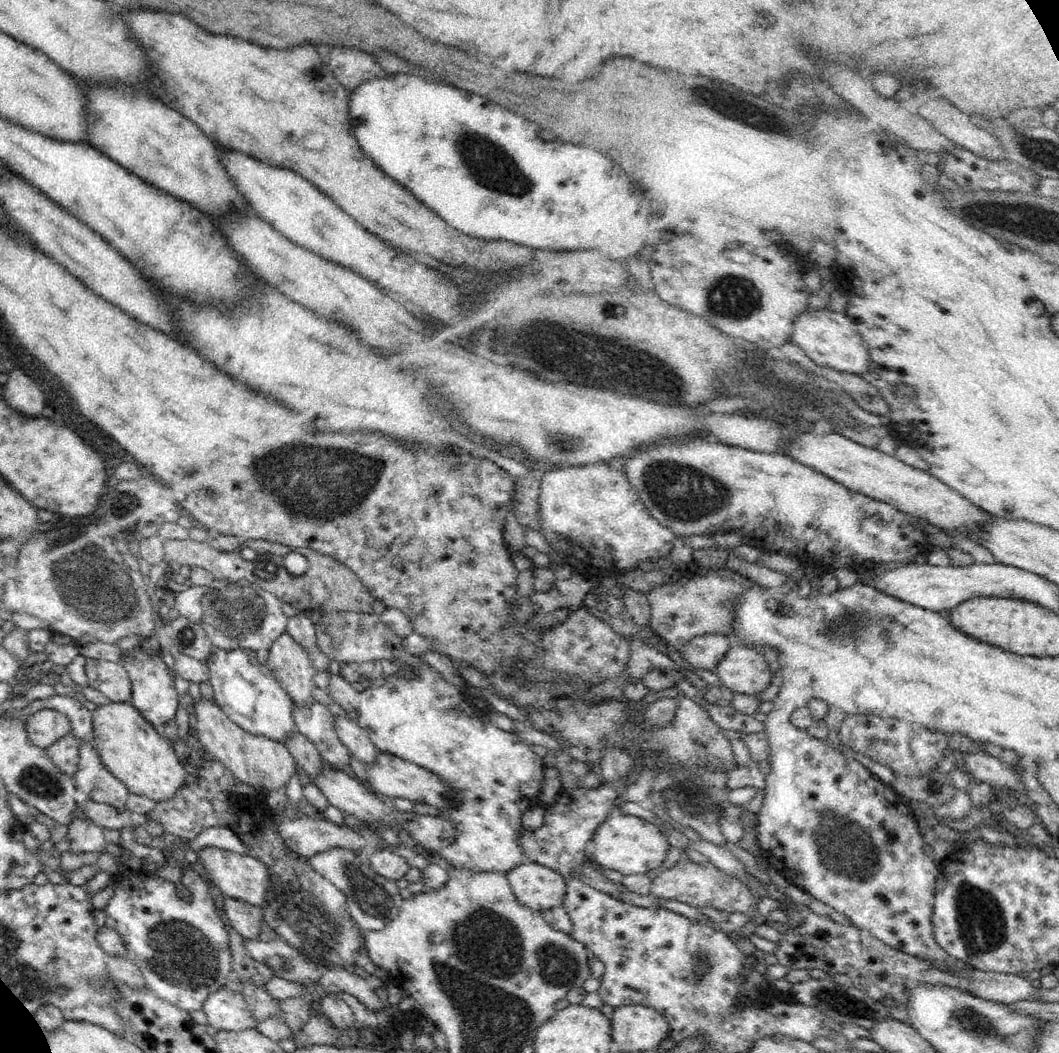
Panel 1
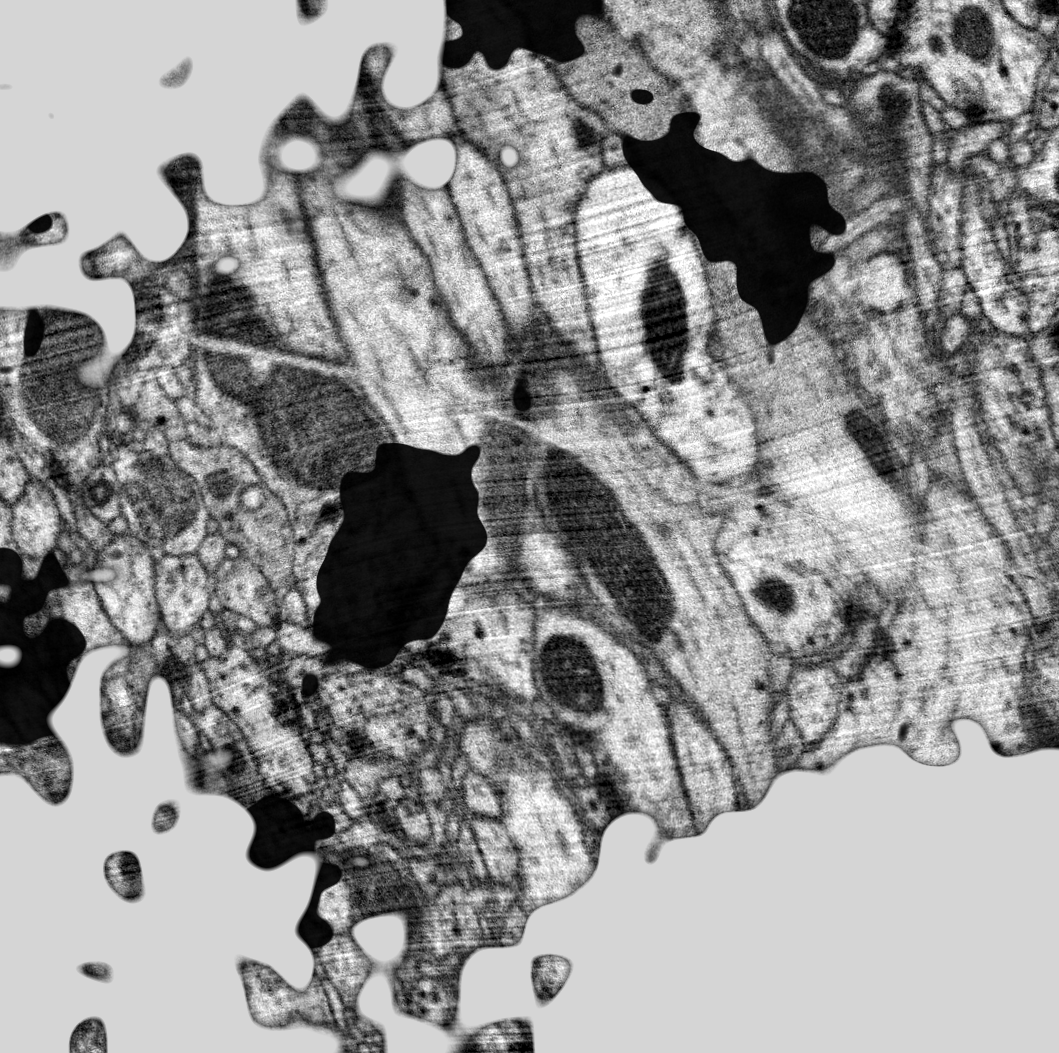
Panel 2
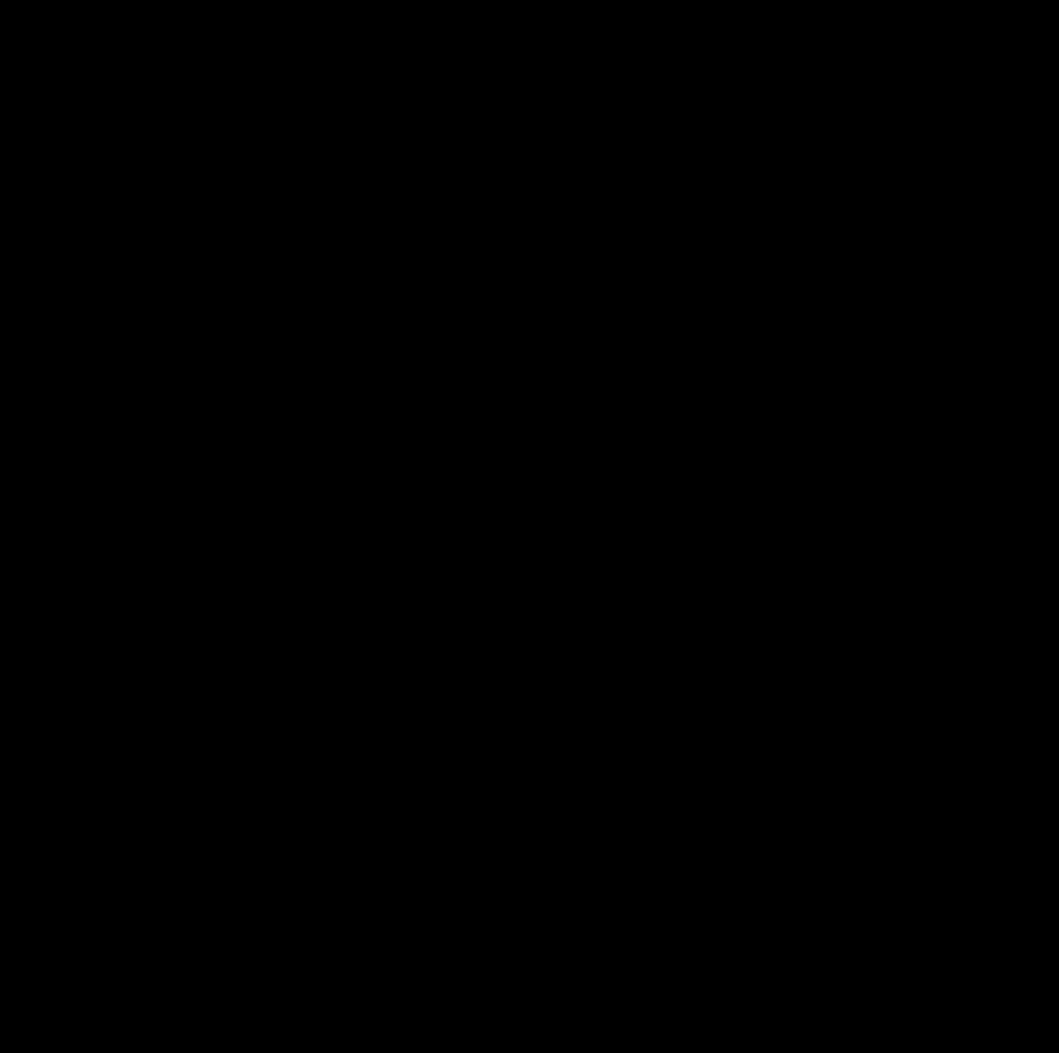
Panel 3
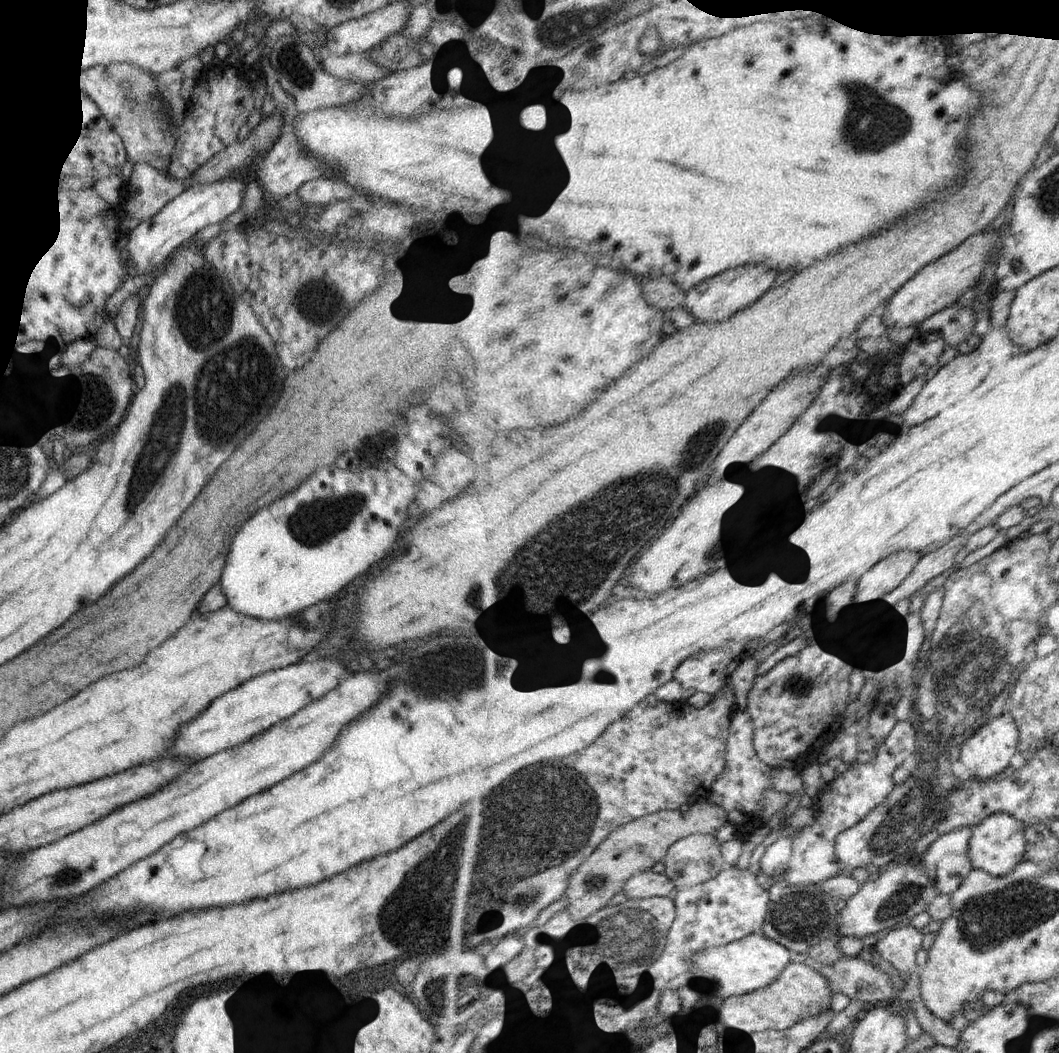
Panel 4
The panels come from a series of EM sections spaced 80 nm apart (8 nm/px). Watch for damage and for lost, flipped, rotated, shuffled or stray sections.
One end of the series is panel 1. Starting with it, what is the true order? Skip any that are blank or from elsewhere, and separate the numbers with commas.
1, 2, 4

